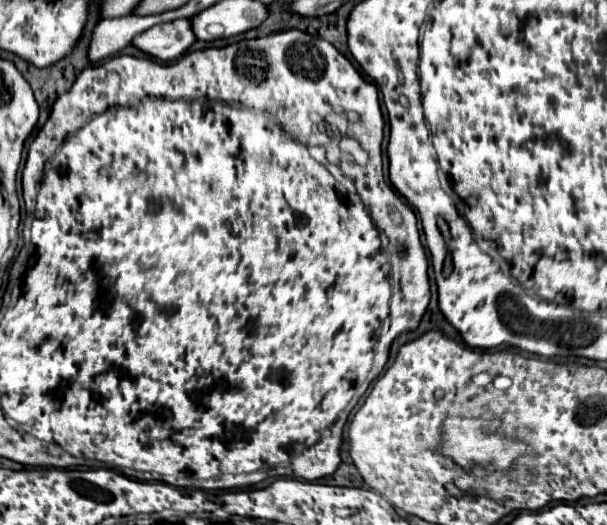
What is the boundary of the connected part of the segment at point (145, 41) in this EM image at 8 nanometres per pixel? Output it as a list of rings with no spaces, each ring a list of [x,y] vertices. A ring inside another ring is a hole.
[[[176,19],[154,25],[146,33],[134,37],[132,45],[162,61],[174,61],[186,53],[194,41],[196,35],[192,29],[192,19]]]

